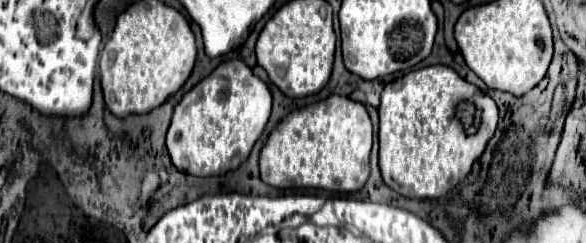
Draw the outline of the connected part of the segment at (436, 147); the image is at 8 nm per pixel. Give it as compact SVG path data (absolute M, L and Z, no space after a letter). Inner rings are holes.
M431 65L423 69L415 69L391 83L385 85L381 93L381 105L379 105L379 167L383 181L397 191L403 197L411 199L435 199L445 193L449 193L453 187L457 187L471 171L471 165L481 157L485 151L487 141L493 137L499 113L495 111L497 105L491 99L491 115L485 115L485 125L483 121L479 123L479 129L475 133L467 133L463 123L455 117L457 103L461 99L471 99L477 93L473 85L463 81L451 67L445 65Z

